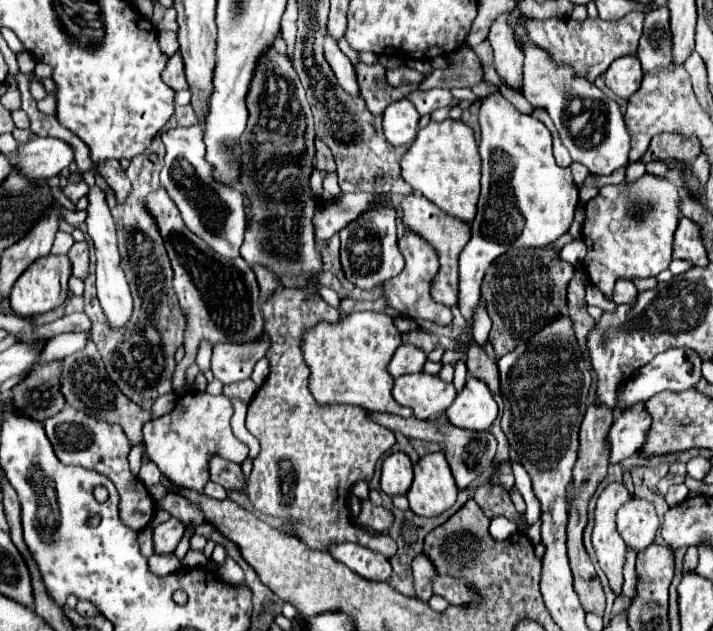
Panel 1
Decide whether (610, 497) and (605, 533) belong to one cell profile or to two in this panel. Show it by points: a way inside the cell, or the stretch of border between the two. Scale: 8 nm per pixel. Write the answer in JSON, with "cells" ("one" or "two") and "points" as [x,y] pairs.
{"cells":"one","points":[[606,515]]}

